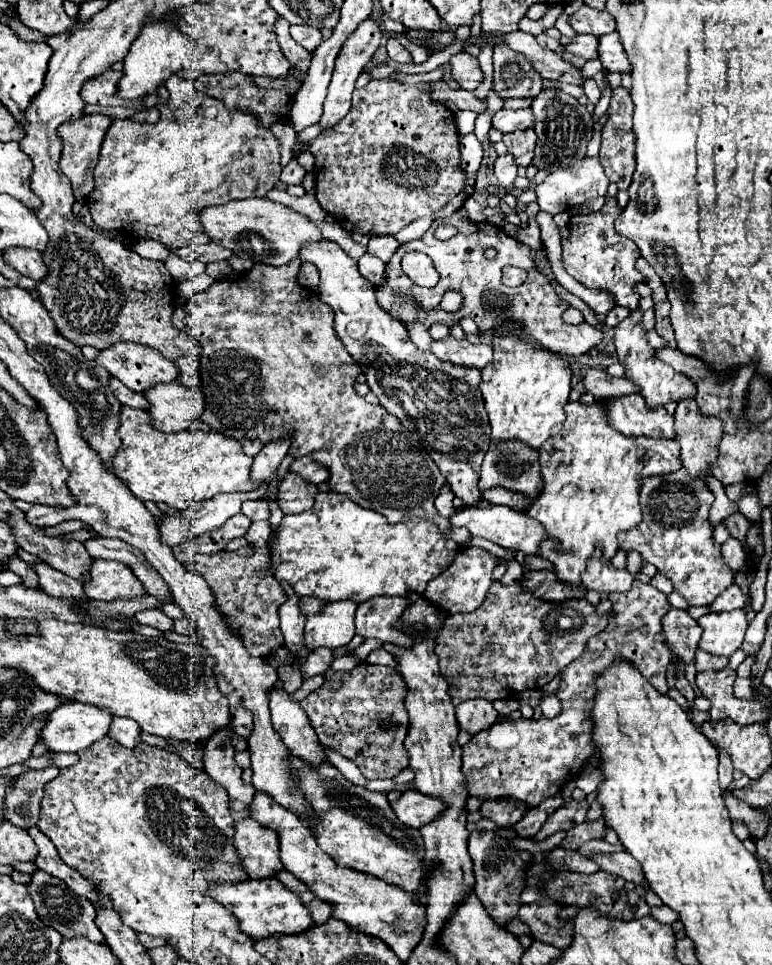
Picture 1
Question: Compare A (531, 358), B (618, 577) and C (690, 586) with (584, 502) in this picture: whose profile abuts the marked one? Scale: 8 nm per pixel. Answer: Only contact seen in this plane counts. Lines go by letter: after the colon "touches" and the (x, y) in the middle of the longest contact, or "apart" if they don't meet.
A: touches (564, 420)
B: touches (591, 557)
C: touches (641, 514)

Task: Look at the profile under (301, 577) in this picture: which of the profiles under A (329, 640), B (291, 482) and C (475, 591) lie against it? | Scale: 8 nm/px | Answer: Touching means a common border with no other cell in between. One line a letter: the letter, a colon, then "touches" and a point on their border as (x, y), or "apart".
A: touches (342, 600)
B: touches (307, 509)
C: touches (442, 570)

